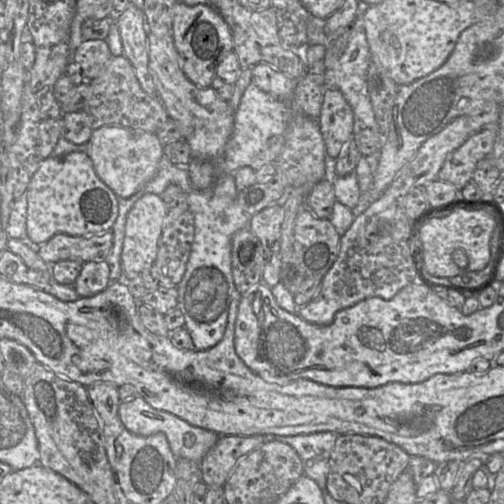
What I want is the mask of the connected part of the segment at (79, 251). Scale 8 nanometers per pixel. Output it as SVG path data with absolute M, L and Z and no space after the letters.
M112 231L96 233L89 236L70 236L56 234L42 245L35 246L39 257L48 264L72 259L83 263L103 261L113 246Z

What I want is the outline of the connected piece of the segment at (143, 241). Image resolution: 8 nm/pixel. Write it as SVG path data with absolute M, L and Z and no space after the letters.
M146 193L139 198L127 214L125 222L125 235L121 252L121 278L117 281L125 282L140 276L145 269L151 268L157 252L158 243L162 233L163 222L168 209L159 195Z

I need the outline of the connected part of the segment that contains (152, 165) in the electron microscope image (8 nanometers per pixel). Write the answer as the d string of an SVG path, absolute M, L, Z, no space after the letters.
M102 126L93 130L89 140L89 157L98 177L118 196L129 198L149 182L157 173L159 161L164 156L163 147L156 133L136 131L120 126Z

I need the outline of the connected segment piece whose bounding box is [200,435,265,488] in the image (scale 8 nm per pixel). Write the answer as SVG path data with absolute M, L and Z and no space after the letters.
M225 435L200 463L201 482L207 487L222 487L239 459L265 443L265 435Z

